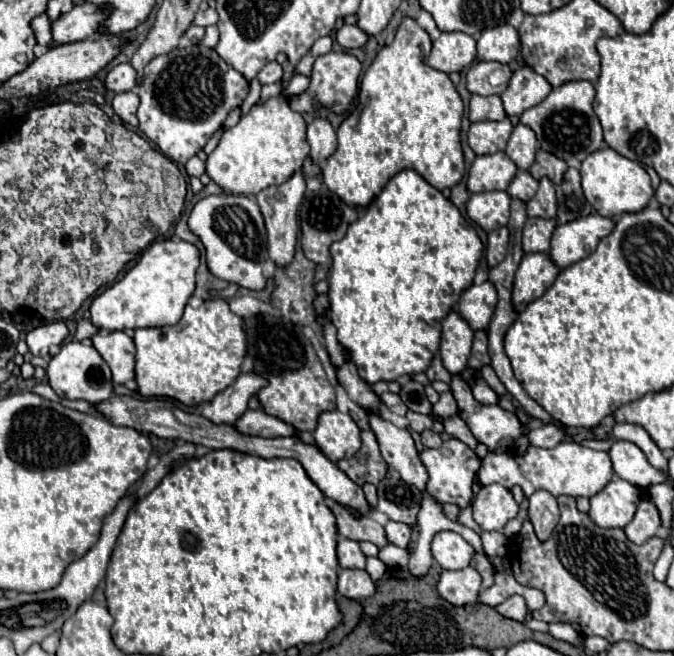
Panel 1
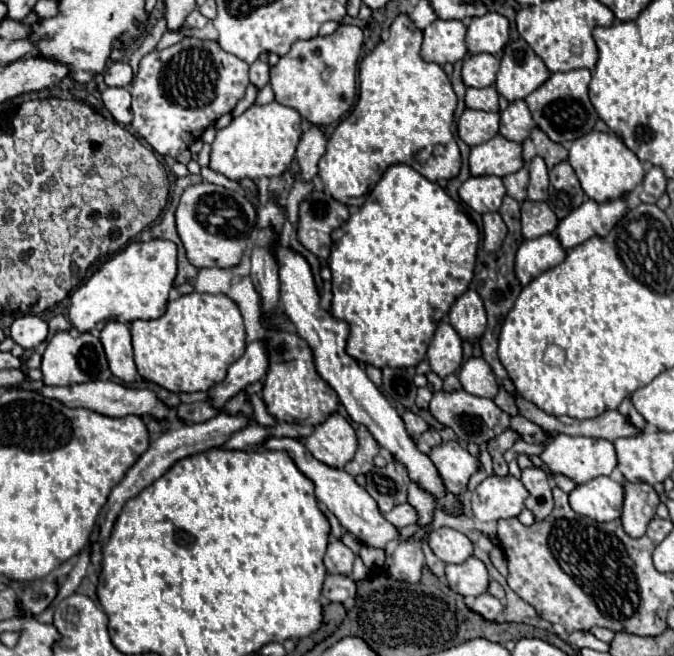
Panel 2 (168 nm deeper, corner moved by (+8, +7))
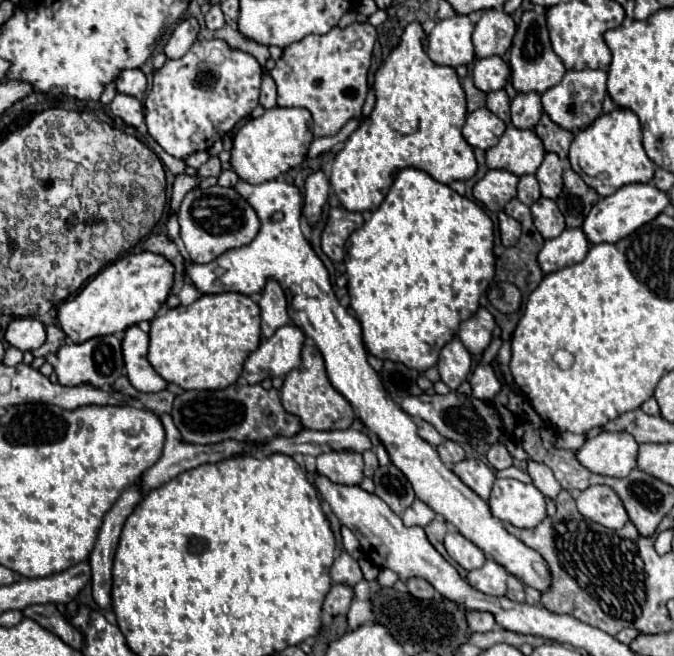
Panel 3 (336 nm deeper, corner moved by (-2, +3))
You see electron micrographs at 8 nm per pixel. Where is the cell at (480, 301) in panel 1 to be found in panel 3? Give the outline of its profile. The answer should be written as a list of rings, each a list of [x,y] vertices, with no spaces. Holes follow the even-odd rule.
[[[479,307],[477,313],[471,315],[471,319],[465,319],[461,323],[457,335],[469,353],[481,355],[487,349],[487,345],[491,343],[493,329],[495,329],[493,315],[485,307]]]

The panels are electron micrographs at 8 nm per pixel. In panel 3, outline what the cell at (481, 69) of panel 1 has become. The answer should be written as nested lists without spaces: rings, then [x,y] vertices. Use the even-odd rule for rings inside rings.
[[[501,57],[477,59],[473,67],[473,83],[483,93],[503,89],[509,79],[509,65]]]

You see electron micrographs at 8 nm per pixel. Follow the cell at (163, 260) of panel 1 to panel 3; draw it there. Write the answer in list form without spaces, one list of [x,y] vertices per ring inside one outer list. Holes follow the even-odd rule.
[[[141,251],[129,253],[99,271],[77,295],[67,299],[57,313],[57,321],[73,343],[83,343],[99,335],[123,333],[141,321],[151,321],[165,305],[175,279],[175,267],[163,255]]]

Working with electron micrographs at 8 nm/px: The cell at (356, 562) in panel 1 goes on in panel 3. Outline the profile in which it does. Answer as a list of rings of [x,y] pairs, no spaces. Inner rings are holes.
[[[343,551],[341,555],[337,555],[335,563],[331,565],[331,579],[335,583],[345,583],[353,587],[355,583],[363,579],[363,573],[361,573],[359,563],[347,551]]]

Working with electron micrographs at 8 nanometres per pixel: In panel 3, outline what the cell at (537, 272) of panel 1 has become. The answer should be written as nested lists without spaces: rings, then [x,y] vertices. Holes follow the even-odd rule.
[[[565,229],[559,237],[547,239],[543,249],[539,251],[539,267],[541,271],[553,273],[563,267],[581,263],[589,251],[589,243],[581,229]]]

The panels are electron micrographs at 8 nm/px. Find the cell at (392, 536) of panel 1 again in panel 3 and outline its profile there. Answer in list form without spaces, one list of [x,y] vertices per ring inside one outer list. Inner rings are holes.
[[[415,499],[413,505],[407,507],[407,511],[401,515],[401,519],[403,519],[403,523],[405,523],[407,527],[411,527],[411,525],[425,527],[427,523],[433,521],[433,517],[435,517],[435,511],[433,511],[431,507],[427,507],[427,505],[425,505],[423,501],[419,501],[419,499]]]

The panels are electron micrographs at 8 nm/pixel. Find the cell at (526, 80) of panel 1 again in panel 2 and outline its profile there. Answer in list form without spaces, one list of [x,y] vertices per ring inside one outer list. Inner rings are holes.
[[[515,39],[505,45],[501,69],[497,73],[497,91],[507,101],[525,99],[541,83],[549,79],[549,69],[543,59],[527,45],[525,39]]]

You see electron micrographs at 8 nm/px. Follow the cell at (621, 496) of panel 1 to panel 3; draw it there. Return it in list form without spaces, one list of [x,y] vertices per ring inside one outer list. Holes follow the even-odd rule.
[[[593,485],[587,487],[587,491],[581,491],[577,497],[577,509],[583,517],[611,529],[619,529],[629,521],[623,503],[619,503],[619,495],[603,485]]]

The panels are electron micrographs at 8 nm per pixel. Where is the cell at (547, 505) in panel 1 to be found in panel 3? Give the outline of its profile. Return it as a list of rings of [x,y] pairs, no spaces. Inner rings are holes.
[[[529,461],[527,465],[529,465],[529,477],[531,477],[533,485],[535,485],[545,497],[555,499],[555,497],[559,495],[559,491],[561,491],[561,485],[557,483],[553,471],[551,471],[547,465],[537,463],[537,461]]]

